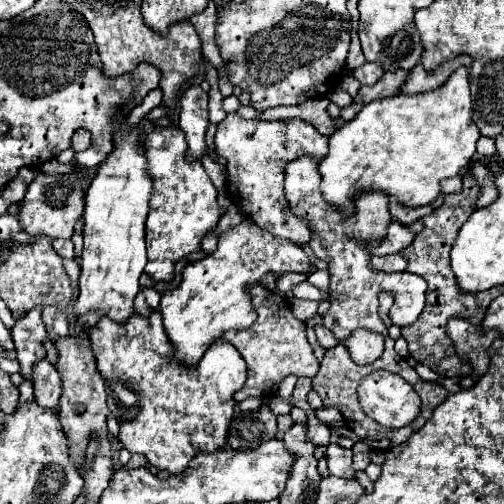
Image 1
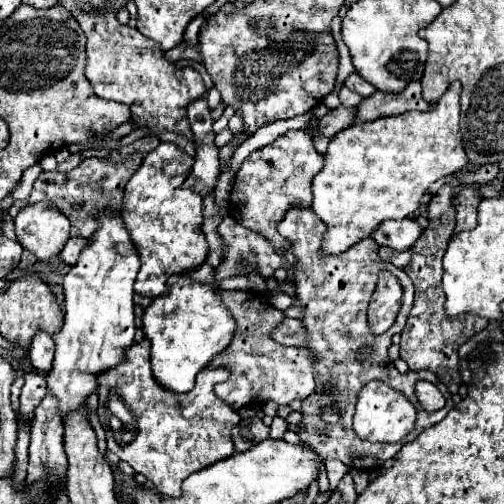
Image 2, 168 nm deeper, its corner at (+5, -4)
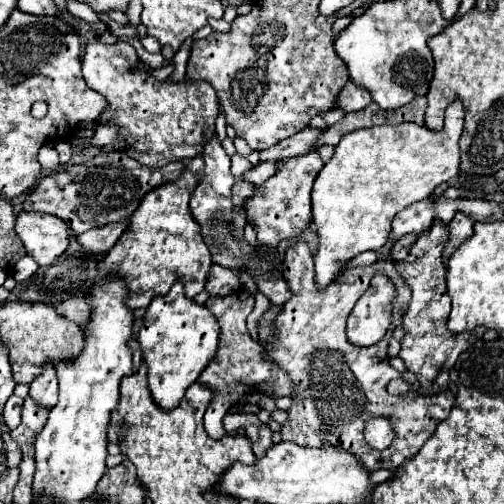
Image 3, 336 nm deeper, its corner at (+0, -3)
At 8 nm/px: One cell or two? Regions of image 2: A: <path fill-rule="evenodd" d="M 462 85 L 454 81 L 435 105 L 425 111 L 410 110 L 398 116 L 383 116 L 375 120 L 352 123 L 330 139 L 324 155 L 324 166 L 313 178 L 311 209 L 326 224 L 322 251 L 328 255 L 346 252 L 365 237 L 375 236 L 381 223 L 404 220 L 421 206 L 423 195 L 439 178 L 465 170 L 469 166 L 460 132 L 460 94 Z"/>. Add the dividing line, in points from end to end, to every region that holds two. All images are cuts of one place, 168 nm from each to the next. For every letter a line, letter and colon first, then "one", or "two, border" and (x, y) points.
A: one

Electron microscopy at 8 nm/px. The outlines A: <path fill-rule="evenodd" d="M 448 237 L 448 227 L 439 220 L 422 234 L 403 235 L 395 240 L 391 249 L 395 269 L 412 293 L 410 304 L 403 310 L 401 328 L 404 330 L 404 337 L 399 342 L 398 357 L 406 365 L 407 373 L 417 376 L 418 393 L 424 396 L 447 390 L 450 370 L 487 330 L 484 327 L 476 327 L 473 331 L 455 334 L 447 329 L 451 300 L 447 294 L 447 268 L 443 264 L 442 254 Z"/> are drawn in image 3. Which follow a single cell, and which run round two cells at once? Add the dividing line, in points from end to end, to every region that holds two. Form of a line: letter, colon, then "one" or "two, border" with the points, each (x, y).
A: two, border (418, 234), (416, 240), (409, 247), (406, 256), (400, 260), (394, 259), (392, 261)

